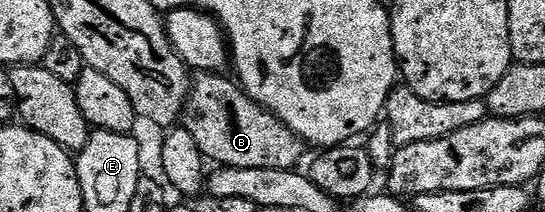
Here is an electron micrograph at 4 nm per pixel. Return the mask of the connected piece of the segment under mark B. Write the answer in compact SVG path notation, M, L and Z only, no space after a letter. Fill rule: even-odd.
M201 73L192 80L189 95L185 98L185 106L180 122L195 137L195 145L201 150L206 160L222 167L238 167L239 169L283 169L294 170L298 166L301 154L307 150L306 144L298 139L288 127L274 119L265 108L254 103L232 78L224 79L221 73Z

